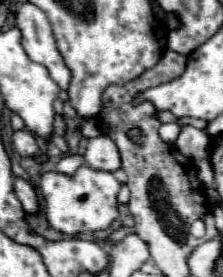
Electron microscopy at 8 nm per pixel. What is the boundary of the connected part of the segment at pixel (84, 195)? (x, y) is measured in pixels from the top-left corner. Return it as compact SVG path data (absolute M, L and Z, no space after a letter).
M81 165L71 177L65 173L49 171L41 175L39 187L45 201L43 213L47 217L47 223L51 229L59 233L79 235L87 231L103 231L103 229L109 229L111 223L119 217L117 195L119 195L121 183L113 177L113 173L95 171L87 165Z

